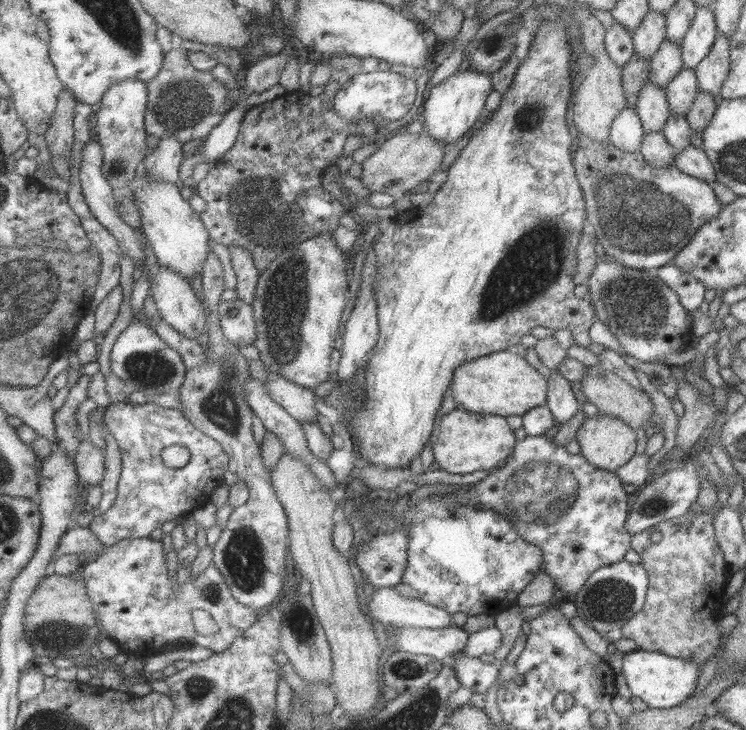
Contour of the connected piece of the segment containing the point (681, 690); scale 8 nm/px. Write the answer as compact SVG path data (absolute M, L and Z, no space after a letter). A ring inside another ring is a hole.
M636 649L619 656L623 661L622 674L634 696L643 700L648 708L672 708L685 701L698 680L698 672L702 663L694 663L684 658L674 658L659 652Z

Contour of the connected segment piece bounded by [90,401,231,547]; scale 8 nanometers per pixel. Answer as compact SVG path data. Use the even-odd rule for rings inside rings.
M154 401L142 405L131 402L113 402L106 409L106 424L116 436L116 440L119 440L123 451L124 471L116 505L108 512L94 518L90 526L104 545L108 547L118 545L128 538L152 538L152 532L161 529L166 522L189 516L211 504L212 494L226 483L226 474L231 471L231 457L222 442L198 428L184 410L164 407ZM175 444L187 446L192 450L193 460L185 468L169 468L164 463L164 450Z

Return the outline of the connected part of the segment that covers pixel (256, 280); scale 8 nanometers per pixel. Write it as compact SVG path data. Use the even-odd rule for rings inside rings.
M240 245L230 246L230 251L238 279L237 298L245 300L248 304L254 304L256 297L258 297L258 287L262 276L256 265L254 253L246 247L240 247Z

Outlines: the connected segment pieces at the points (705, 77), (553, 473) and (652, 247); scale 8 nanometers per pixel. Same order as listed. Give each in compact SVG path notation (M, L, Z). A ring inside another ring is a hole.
M720 34L707 53L707 56L696 66L696 76L700 91L712 95L722 90L722 85L730 72L730 42Z
M527 435L523 440L518 441L517 450L514 450L514 455L500 468L494 468L489 476L476 483L474 486L469 486L468 490L460 490L455 497L455 504L460 505L465 502L466 507L475 507L477 510L492 510L504 515L510 523L513 524L517 534L529 544L538 546L542 550L542 568L541 572L549 574L554 582L555 589L564 592L564 598L571 599L583 587L590 575L598 568L603 566L617 566L624 564L624 554L631 549L632 535L625 528L628 519L628 501L629 495L624 491L622 480L615 472L603 470L596 466L590 465L582 454L569 454L566 447L554 444L551 439L546 439L544 435Z
M578 137L573 165L584 195L588 228L594 224L591 232L608 252L607 257L623 266L654 271L671 263L696 230L725 205L716 197L713 184L680 171L675 164L652 167L641 151L623 151L610 140Z

